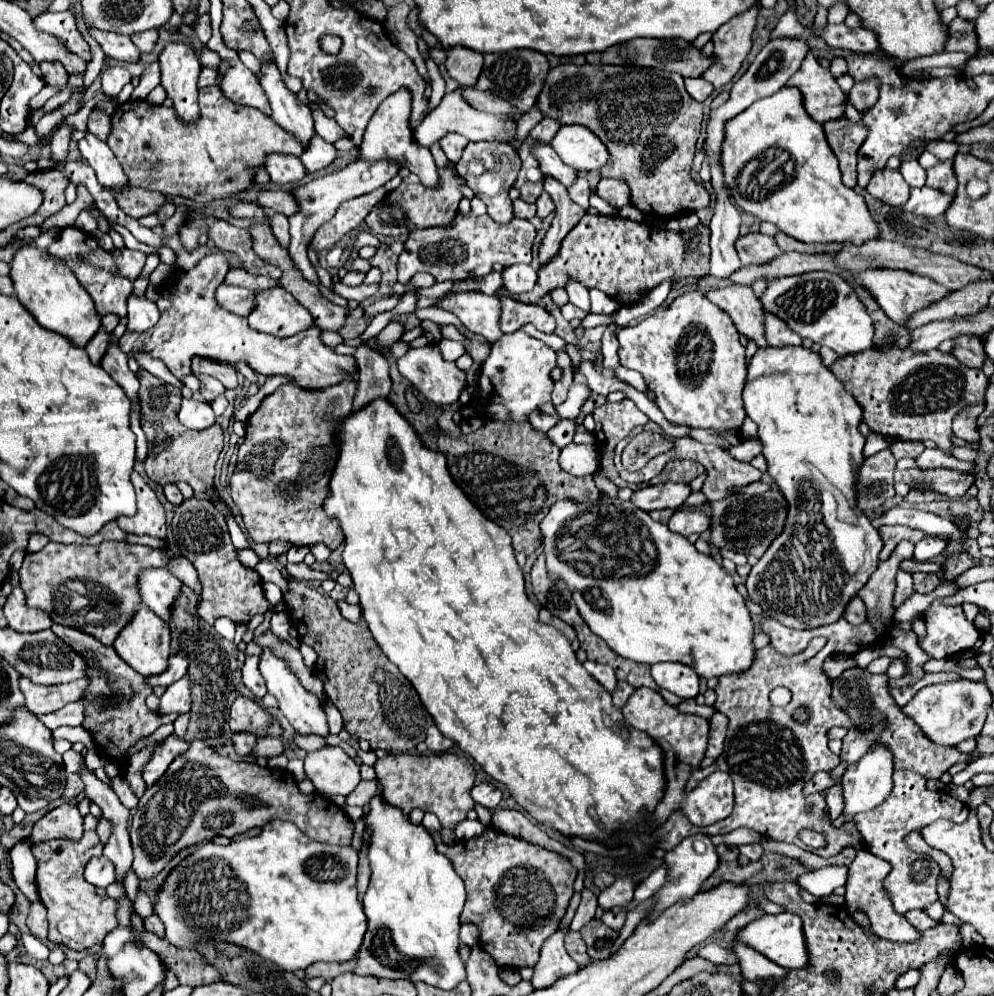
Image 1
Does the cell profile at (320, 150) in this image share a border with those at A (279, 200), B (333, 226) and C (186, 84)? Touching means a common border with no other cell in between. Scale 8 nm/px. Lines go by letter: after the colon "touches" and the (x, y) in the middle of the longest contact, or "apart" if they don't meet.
A: apart
B: apart
C: apart

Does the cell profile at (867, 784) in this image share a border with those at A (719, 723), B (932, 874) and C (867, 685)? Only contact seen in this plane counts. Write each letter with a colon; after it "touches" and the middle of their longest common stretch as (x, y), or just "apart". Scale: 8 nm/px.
A: apart
B: touches (883, 800)
C: touches (889, 751)

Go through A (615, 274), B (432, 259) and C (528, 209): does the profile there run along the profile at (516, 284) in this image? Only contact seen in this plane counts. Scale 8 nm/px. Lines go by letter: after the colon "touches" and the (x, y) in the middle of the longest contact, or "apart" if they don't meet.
A: touches (531, 290)
B: touches (517, 263)
C: apart

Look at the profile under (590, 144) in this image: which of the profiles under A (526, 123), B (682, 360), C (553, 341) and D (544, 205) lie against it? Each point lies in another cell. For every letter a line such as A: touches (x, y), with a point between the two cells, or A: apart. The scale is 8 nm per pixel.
A: apart
B: apart
C: apart
D: apart

